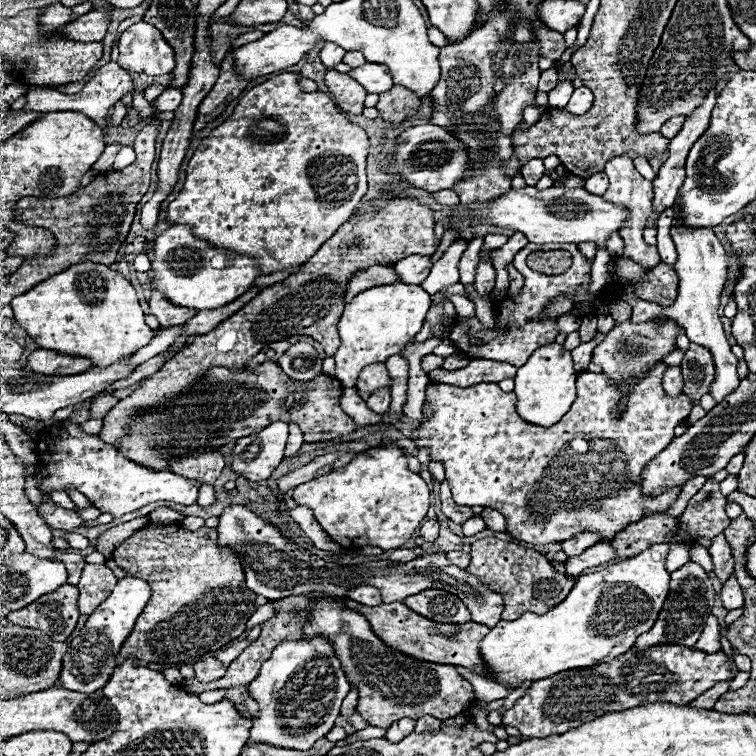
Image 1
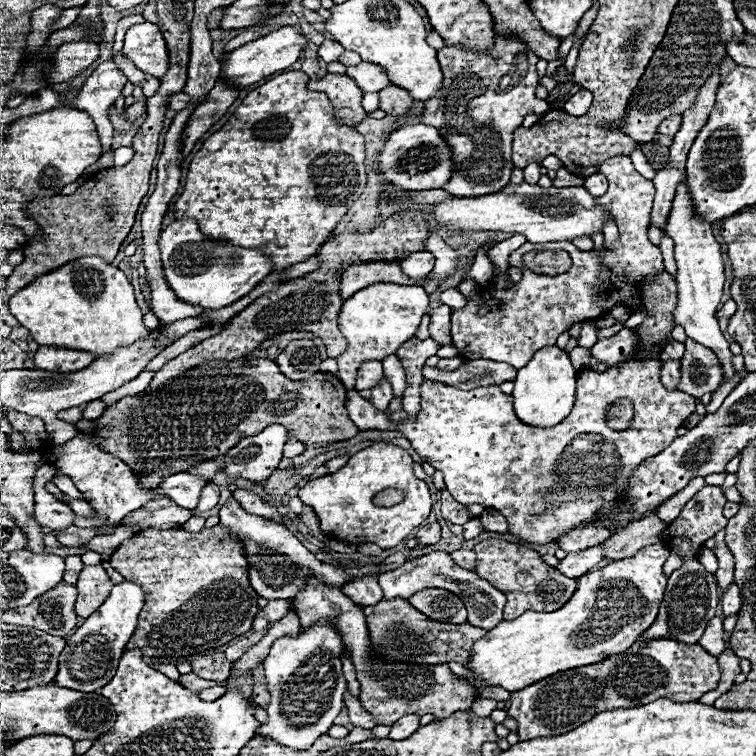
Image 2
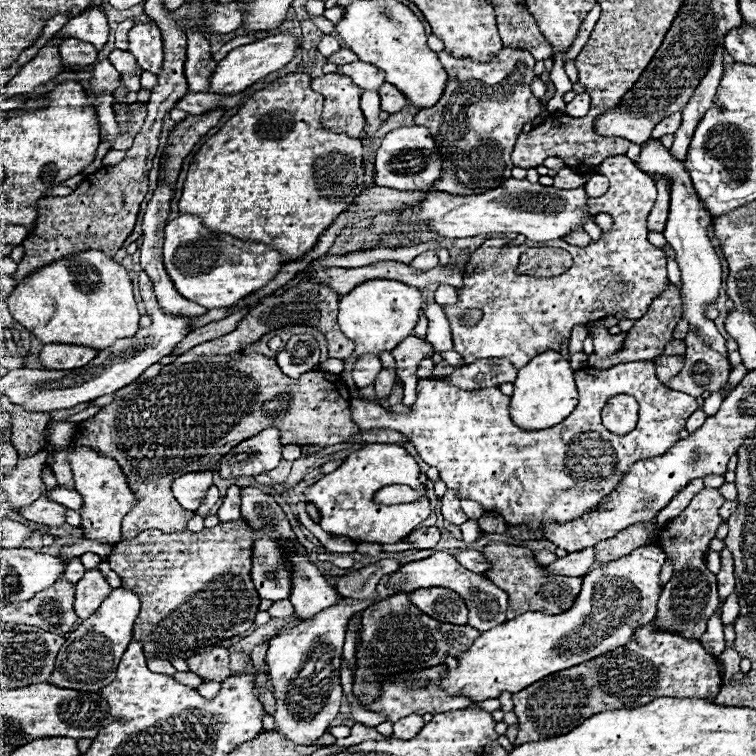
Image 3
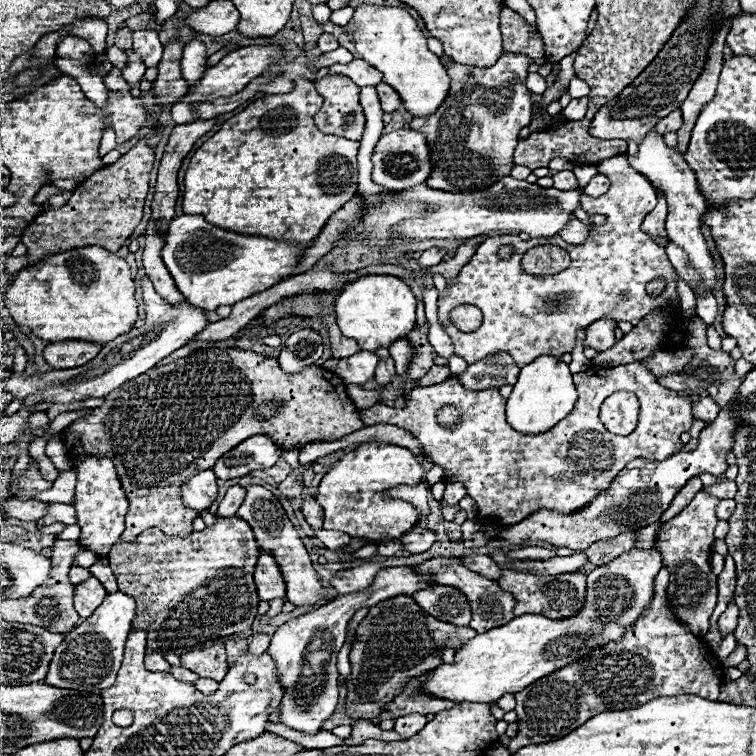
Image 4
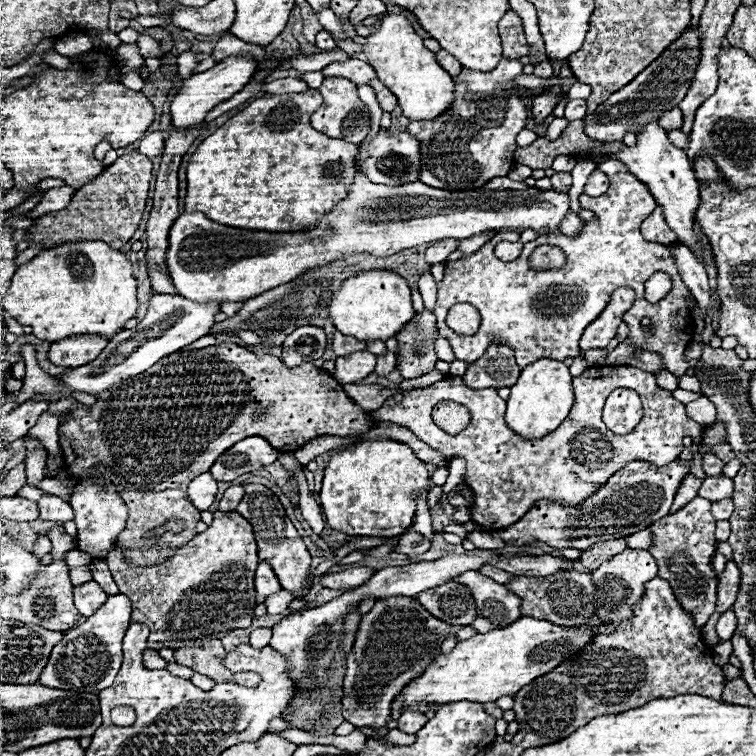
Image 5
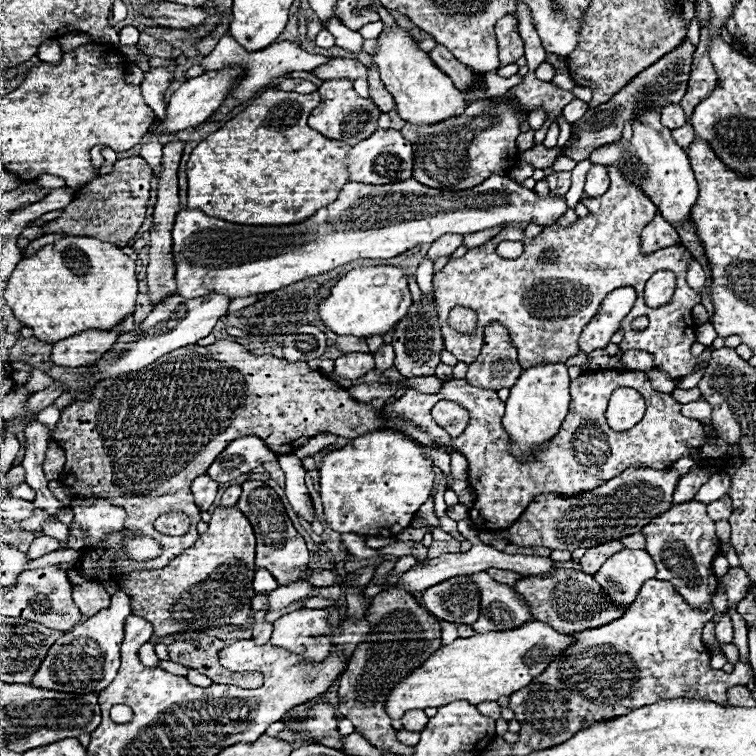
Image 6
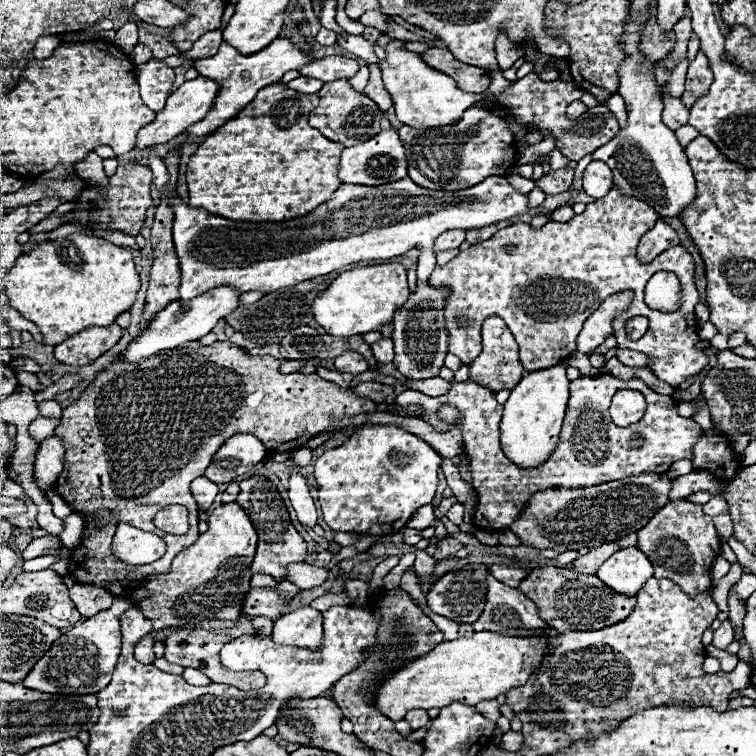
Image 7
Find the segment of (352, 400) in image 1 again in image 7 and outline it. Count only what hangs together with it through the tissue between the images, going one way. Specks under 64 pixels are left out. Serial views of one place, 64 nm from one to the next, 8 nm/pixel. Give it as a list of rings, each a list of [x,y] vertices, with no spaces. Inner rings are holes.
[[[612,374],[600,376],[580,376],[578,380],[570,382],[570,402],[566,408],[564,426],[558,438],[558,446],[552,456],[536,466],[536,468],[518,468],[514,462],[506,458],[500,444],[500,416],[502,404],[496,402],[496,394],[486,390],[470,380],[466,382],[452,382],[450,390],[444,396],[426,396],[416,390],[404,390],[396,398],[398,408],[406,406],[420,406],[422,414],[418,416],[426,424],[434,426],[438,432],[452,428],[452,424],[444,424],[438,420],[436,410],[440,404],[456,406],[464,420],[462,424],[462,446],[464,454],[472,462],[472,484],[478,494],[478,506],[474,512],[474,526],[482,530],[502,530],[508,528],[516,518],[518,512],[524,510],[526,502],[532,494],[542,490],[556,490],[556,488],[588,488],[598,486],[604,482],[612,482],[630,474],[650,472],[666,472],[676,460],[690,458],[692,460],[692,446],[702,436],[702,428],[692,418],[678,416],[678,404],[672,396],[652,392],[640,378],[620,380]],[[630,388],[644,394],[648,408],[640,422],[618,428],[612,424],[608,408],[610,400],[616,390]],[[634,436],[642,438],[640,448],[632,448],[630,442]]]

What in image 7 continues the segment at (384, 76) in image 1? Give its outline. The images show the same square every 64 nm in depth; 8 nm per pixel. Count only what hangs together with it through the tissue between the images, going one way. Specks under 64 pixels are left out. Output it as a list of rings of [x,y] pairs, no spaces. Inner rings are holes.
[[[326,56],[326,58],[318,58],[318,62],[312,62],[310,66],[304,66],[300,74],[322,82],[334,82],[340,78],[352,78],[356,76],[358,70],[360,64],[356,60],[342,58],[342,56]]]

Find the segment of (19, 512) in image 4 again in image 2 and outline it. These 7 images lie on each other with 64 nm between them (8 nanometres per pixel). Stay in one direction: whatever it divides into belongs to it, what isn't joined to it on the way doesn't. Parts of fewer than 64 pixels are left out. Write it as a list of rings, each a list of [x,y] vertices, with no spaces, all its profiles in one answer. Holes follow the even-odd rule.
[[[45,463],[38,468],[34,482],[34,516],[42,526],[50,530],[64,530],[74,524],[74,512],[68,504],[58,502],[50,492],[46,492],[45,485],[51,481],[56,473],[56,468]]]

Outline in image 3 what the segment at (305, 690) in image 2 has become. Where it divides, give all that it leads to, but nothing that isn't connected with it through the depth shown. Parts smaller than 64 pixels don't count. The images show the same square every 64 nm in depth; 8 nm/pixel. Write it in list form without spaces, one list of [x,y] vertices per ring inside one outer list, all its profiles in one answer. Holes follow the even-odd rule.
[[[344,598],[338,606],[318,612],[314,618],[300,622],[294,630],[284,630],[276,634],[268,644],[266,664],[270,674],[272,692],[276,696],[274,710],[274,732],[286,738],[296,746],[310,746],[316,742],[336,718],[342,702],[342,684],[340,684],[340,658],[344,646],[344,634],[348,618],[356,612],[362,612],[374,602],[350,602]],[[314,662],[314,672],[320,678],[298,678],[298,672]]]

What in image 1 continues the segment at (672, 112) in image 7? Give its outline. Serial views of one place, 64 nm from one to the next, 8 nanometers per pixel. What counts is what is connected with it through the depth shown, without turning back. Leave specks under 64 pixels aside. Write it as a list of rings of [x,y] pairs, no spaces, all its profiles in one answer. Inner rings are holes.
[[[674,116],[660,128],[660,134],[664,138],[674,138],[674,134],[678,134],[678,130],[684,126],[684,122],[686,122],[686,116]]]

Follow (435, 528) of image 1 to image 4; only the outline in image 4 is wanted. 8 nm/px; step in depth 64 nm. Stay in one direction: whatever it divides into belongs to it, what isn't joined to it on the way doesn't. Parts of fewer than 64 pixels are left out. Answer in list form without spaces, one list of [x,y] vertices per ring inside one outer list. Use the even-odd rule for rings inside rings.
[[[414,528],[410,530],[410,534],[404,534],[400,538],[400,542],[404,544],[404,548],[412,554],[420,554],[430,550],[430,546],[436,542],[436,532],[428,530],[428,528]]]

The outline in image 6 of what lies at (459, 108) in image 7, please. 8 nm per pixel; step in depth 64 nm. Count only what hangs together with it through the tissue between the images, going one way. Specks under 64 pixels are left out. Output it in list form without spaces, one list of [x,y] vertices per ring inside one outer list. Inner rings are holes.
[[[394,26],[384,28],[376,38],[378,52],[372,54],[372,64],[378,68],[386,90],[394,96],[400,118],[410,124],[432,124],[442,118],[450,118],[450,114],[462,114],[462,106],[466,98],[452,84],[452,80],[430,60],[428,52],[418,50],[418,42],[408,30]],[[496,70],[487,72],[483,76],[485,77],[488,90],[484,95],[478,98],[492,98],[496,96],[502,96],[504,95],[504,92],[510,90],[512,86],[516,86],[516,84],[518,84],[518,80],[522,82],[522,76],[514,76],[514,78],[508,78],[508,80],[504,80],[504,78],[496,74]]]

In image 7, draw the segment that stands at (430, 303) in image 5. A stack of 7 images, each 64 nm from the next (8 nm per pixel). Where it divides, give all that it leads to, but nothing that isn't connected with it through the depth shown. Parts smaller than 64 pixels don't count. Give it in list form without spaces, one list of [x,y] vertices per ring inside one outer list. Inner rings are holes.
[[[490,176],[478,186],[456,192],[428,190],[410,178],[382,186],[342,184],[330,202],[290,222],[234,222],[176,202],[174,248],[182,276],[180,298],[192,300],[218,286],[232,286],[238,292],[276,292],[336,272],[346,264],[394,258],[412,248],[422,252],[417,278],[428,284],[436,266],[430,246],[442,232],[484,228],[500,220],[518,218],[528,210],[528,196],[520,194],[504,176]]]

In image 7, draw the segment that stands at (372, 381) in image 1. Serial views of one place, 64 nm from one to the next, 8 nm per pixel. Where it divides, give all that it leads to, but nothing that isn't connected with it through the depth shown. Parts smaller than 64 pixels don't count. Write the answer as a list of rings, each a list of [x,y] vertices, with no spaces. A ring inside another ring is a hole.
[[[350,350],[344,352],[342,356],[338,356],[334,360],[334,366],[338,368],[338,372],[346,372],[346,374],[354,374],[354,376],[358,376],[358,374],[362,374],[362,372],[366,372],[370,368],[362,354],[354,354]]]

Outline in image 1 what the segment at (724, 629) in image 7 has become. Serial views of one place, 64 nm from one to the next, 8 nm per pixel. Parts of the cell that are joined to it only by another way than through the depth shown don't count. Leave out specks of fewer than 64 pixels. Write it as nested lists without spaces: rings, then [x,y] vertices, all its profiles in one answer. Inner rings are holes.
[[[734,574],[724,582],[722,592],[720,592],[720,598],[722,598],[722,602],[724,602],[724,608],[726,608],[726,610],[736,610],[736,608],[740,608],[740,606],[744,604],[742,590],[740,590],[740,586],[738,586],[738,582],[736,582],[736,576],[734,576]]]

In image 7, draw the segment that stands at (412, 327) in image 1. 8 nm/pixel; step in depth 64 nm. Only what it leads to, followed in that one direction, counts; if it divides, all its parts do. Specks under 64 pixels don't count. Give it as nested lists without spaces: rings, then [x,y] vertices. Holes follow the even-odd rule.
[[[376,264],[342,272],[324,292],[318,294],[312,306],[314,320],[332,336],[348,338],[382,330],[392,324],[394,314],[406,304],[410,296],[406,270],[402,264]]]

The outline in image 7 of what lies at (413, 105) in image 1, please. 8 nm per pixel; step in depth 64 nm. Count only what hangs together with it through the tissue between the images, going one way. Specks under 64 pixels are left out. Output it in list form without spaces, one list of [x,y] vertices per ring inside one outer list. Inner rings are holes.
[[[370,64],[370,82],[368,86],[364,88],[364,94],[368,98],[372,98],[382,112],[388,112],[392,108],[392,98],[390,94],[384,90],[384,82],[382,82],[382,76],[380,76],[380,68],[376,64]]]

